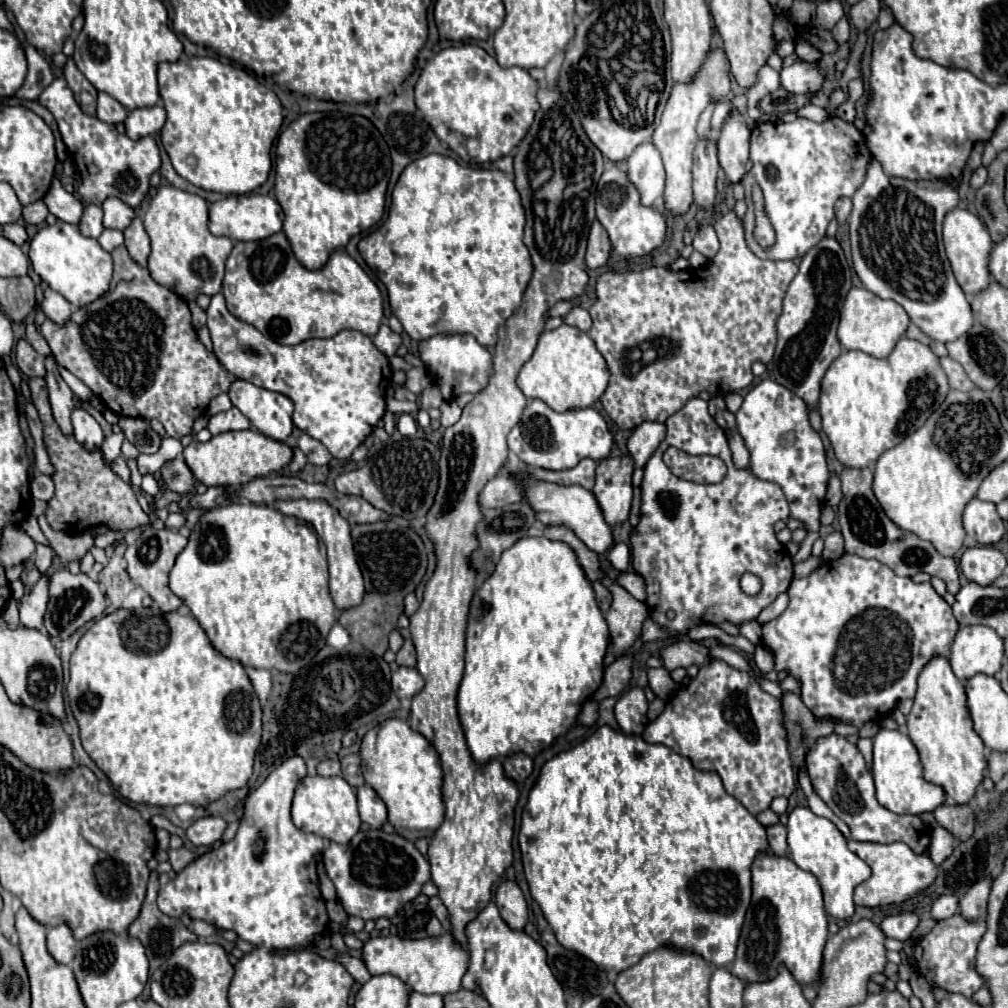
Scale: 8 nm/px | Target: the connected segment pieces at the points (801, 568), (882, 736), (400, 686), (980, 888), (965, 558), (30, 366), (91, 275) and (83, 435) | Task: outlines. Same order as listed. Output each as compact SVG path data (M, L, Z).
M808 557L806 561L794 563L794 575L796 575L796 577L806 577L806 575L810 575L818 565L820 565L820 557Z
M882 729L874 737L874 783L876 783L876 797L878 801L892 813L898 815L920 815L926 811L934 811L946 801L946 793L940 785L928 783L922 775L922 765L918 759L918 751L910 737L900 731L888 731Z
M398 667L392 673L392 689L400 699L414 697L422 687L424 687L424 679L422 675L418 675L416 667Z
M986 877L978 883L974 883L968 893L960 899L960 913L970 919L984 919L986 917L986 907L988 907L988 895L990 895L990 887L992 887L992 879Z
M972 547L960 559L960 569L968 581L974 581L982 587L992 585L1004 571L1006 559L996 547Z
M24 339L16 345L16 365L26 377L44 377L44 357Z
M56 221L54 225L46 225L42 227L30 241L30 261L34 271L56 291L60 293L66 301L70 301L74 307L84 307L86 303L92 303L94 299L98 299L100 295L104 295L108 291L108 285L113 273L113 260L110 253L106 253L96 239L84 237L78 229L78 225L70 225L64 221Z
M74 407L72 411L72 427L74 427L74 437L88 449L100 449L102 447L102 427L98 421L82 407Z

